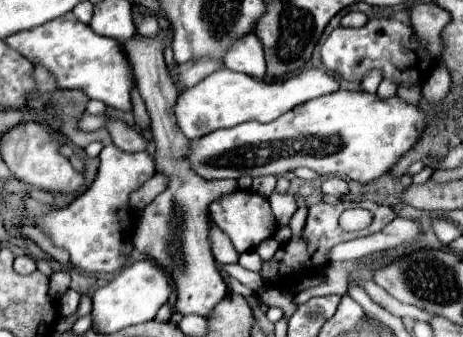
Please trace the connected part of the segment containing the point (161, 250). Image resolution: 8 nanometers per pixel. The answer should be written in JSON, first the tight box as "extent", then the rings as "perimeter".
{"extent":[125,28,237,318],"perimeter":[[[169,28],[167,32],[159,30],[155,38],[135,34],[133,38],[129,38],[129,42],[125,42],[125,50],[131,60],[139,92],[151,116],[151,136],[157,144],[157,172],[169,178],[167,188],[149,206],[143,208],[143,218],[135,232],[135,248],[139,252],[145,252],[151,260],[159,262],[159,266],[173,278],[177,286],[175,310],[179,314],[199,314],[203,318],[209,318],[213,314],[213,308],[221,302],[221,298],[225,298],[227,286],[217,270],[217,264],[213,262],[211,246],[207,240],[207,208],[215,196],[229,194],[233,188],[237,188],[237,182],[203,180],[199,174],[195,174],[187,160],[191,142],[185,138],[185,134],[181,134],[175,122],[173,106],[177,102],[179,92],[173,86],[163,60],[163,50],[171,38],[173,30]]]}

